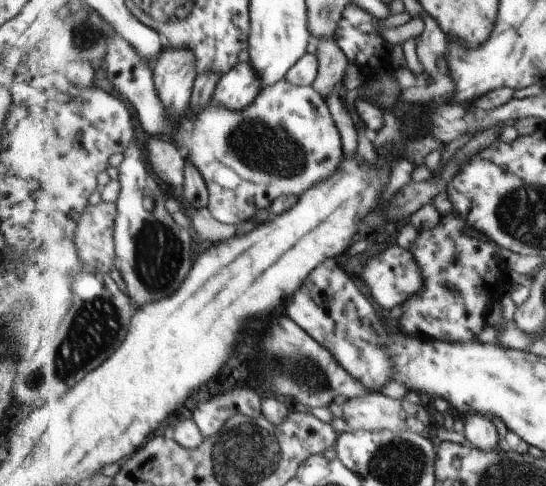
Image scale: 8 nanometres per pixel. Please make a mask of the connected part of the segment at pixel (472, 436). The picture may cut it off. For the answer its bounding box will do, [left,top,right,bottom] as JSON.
[463,413,499,452]

